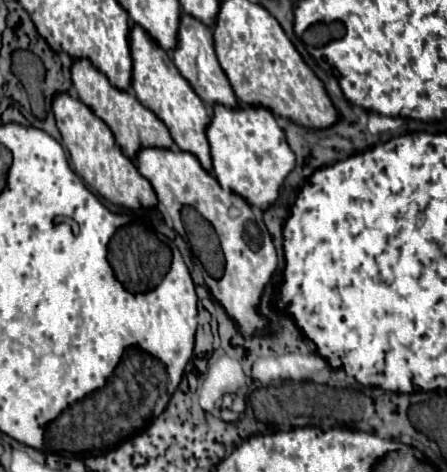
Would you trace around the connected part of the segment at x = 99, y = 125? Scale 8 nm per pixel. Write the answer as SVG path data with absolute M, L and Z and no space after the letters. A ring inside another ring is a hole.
M63 93L63 95L55 95L55 103L51 107L57 121L57 129L63 137L63 143L71 155L73 167L79 177L83 177L91 187L95 187L107 201L117 203L121 207L129 207L129 209L155 207L157 197L151 183L147 183L147 179L139 175L133 161L125 157L121 149L115 145L115 137L111 129L85 103L71 97L69 93Z

